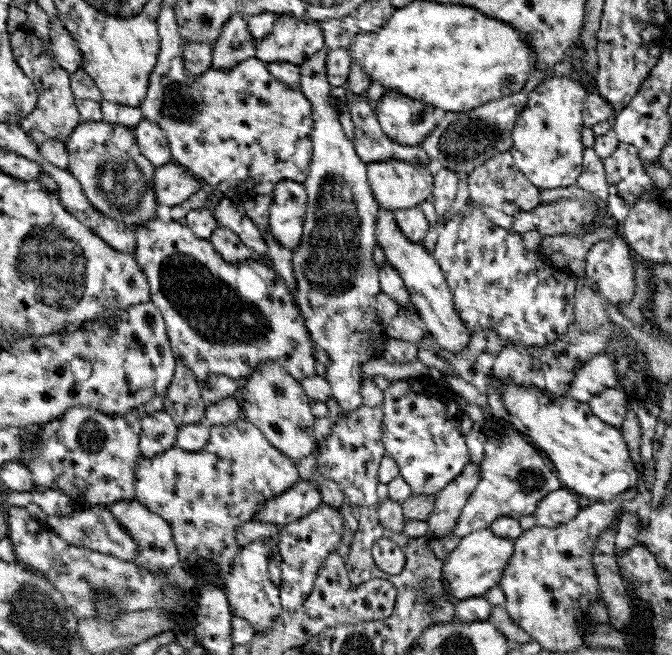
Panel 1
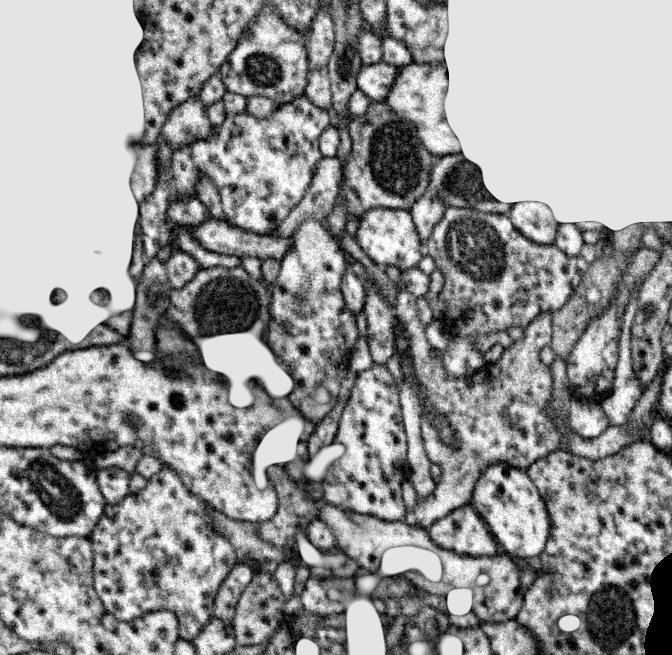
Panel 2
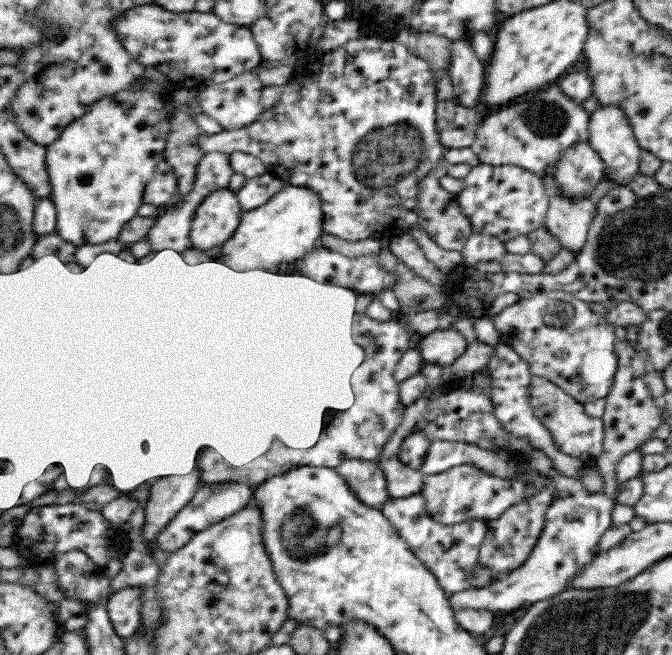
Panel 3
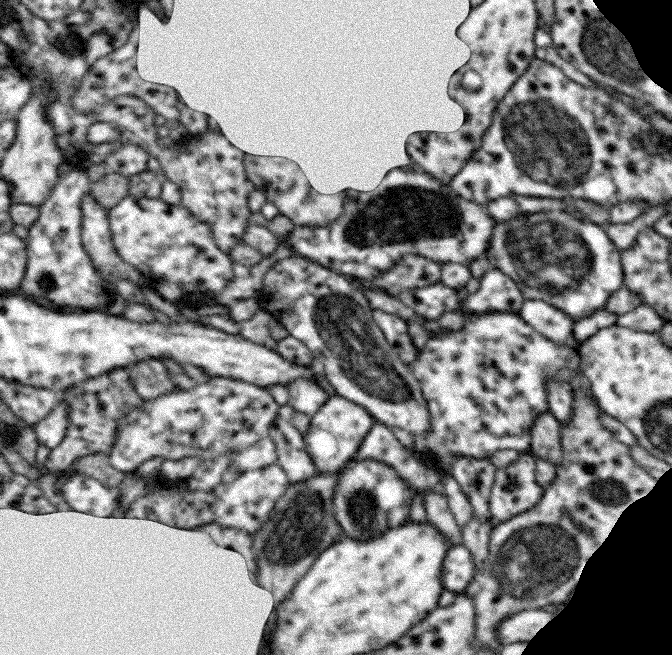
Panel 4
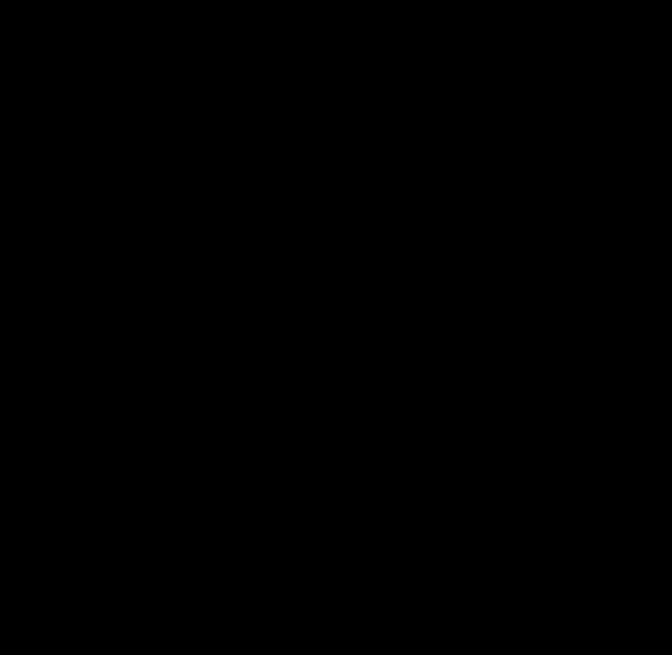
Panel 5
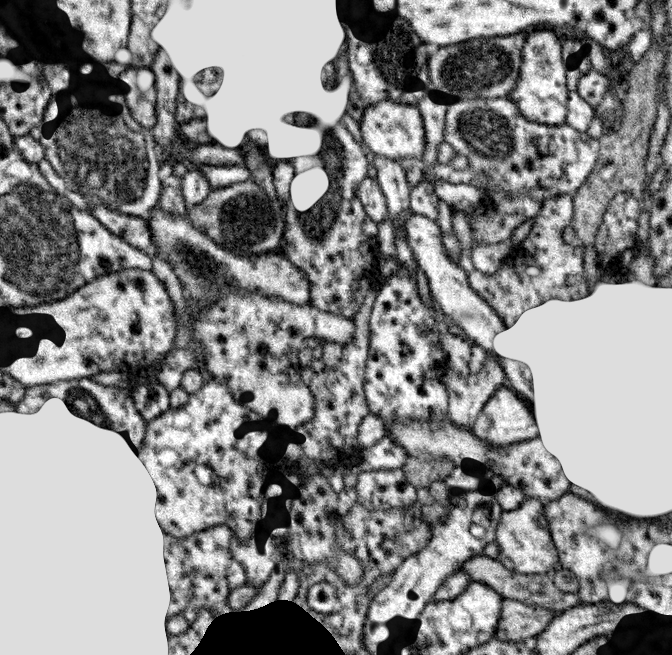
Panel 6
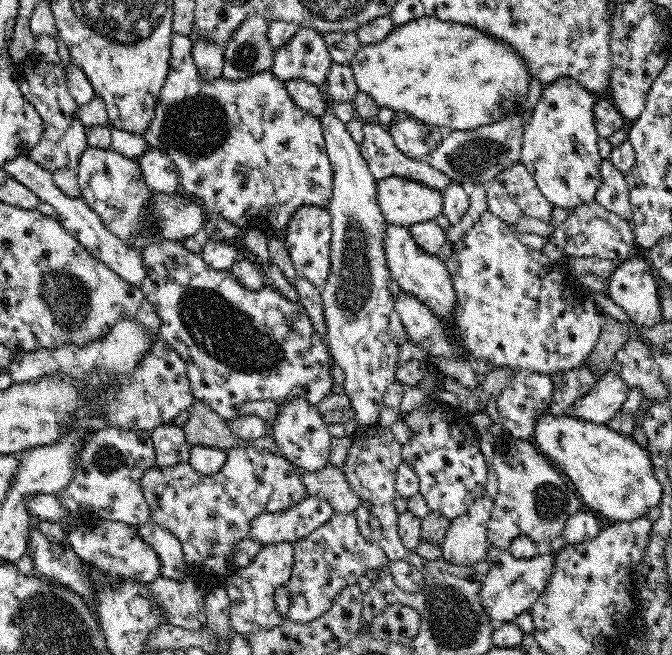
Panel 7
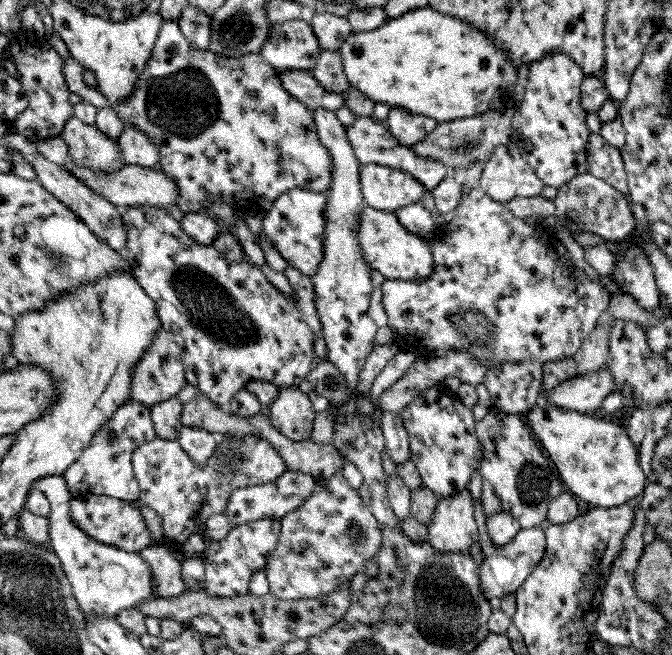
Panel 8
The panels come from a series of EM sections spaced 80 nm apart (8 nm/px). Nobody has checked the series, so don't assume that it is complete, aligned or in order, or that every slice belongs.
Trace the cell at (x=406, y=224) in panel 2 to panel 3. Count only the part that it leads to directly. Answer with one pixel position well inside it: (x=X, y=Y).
(x=216, y=221)

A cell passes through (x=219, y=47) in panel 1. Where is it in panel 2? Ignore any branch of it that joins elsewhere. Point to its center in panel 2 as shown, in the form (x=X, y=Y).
(x=187, y=122)

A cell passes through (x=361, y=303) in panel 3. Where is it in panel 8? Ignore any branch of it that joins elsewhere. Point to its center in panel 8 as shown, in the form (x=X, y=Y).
(x=303, y=289)

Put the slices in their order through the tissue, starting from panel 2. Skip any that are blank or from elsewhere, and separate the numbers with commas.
2, 6, 4, 1, 7, 8, 3

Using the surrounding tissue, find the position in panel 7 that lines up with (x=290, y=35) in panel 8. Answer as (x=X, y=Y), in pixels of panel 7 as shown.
(x=299, y=52)

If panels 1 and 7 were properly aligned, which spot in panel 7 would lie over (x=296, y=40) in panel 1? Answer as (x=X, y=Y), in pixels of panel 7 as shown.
(x=306, y=53)

